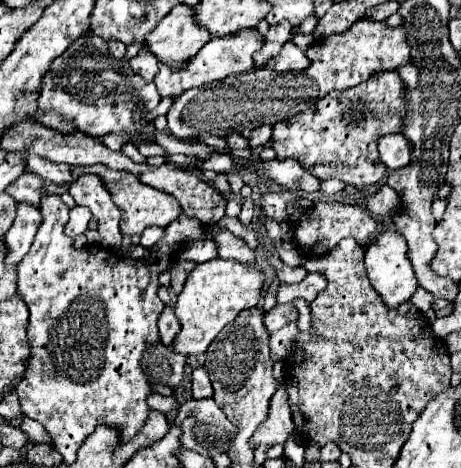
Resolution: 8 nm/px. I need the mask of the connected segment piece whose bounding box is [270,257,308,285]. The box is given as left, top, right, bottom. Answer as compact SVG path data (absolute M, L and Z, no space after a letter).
M270 257L270 265L276 269L278 279L280 279L282 283L294 285L294 283L300 283L300 281L308 275L308 271L306 271L302 265L300 265L300 267L288 267L288 265L284 265L280 259L276 259L276 257Z

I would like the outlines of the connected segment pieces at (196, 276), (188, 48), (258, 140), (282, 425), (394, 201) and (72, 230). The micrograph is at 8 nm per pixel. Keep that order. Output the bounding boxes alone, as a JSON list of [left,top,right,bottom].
[[170,257,264,357],[146,3,210,65],[248,125,272,149],[252,385,292,445],[366,185,400,217],[66,207,92,239]]

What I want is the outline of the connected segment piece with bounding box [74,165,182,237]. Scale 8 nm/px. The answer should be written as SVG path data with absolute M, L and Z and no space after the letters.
M92 165L92 167L74 167L74 179L78 179L80 173L98 173L104 181L104 185L108 187L108 191L112 193L112 199L116 201L116 205L122 209L122 221L120 221L120 231L128 237L132 235L140 235L146 227L150 225L158 225L158 227L168 227L176 217L180 217L182 209L180 203L176 201L176 197L172 197L170 193L160 193L158 189L152 189L144 183L140 183L132 173L128 171L114 171L108 169L106 165Z

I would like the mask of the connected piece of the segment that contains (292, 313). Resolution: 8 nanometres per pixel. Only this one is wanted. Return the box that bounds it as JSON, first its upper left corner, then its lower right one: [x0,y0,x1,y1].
[264,303,298,335]

